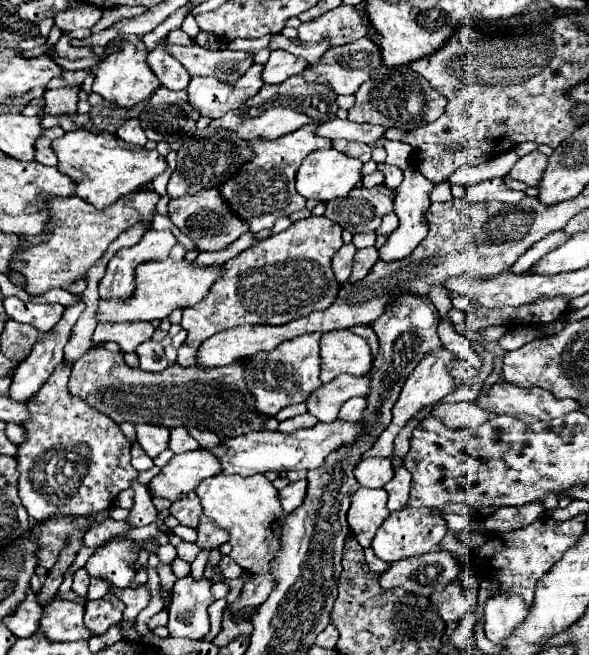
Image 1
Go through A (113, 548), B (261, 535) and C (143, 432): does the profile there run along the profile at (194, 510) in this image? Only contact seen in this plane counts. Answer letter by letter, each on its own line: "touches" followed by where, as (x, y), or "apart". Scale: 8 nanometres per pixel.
A: apart
B: touches (199, 502)
C: apart

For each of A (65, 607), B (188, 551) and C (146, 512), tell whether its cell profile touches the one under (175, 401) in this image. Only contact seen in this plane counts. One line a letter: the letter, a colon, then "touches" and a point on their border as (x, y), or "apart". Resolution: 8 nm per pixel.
A: apart
B: apart
C: apart

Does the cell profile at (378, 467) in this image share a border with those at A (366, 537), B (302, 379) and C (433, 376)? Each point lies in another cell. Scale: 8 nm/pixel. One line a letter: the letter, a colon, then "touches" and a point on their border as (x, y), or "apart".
A: touches (372, 488)
B: apart
C: touches (376, 456)

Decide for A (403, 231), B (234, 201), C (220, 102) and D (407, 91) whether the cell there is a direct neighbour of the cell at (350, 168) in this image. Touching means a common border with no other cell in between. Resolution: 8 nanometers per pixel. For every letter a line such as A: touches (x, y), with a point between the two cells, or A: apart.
A: apart
B: touches (299, 167)
C: apart
D: apart

